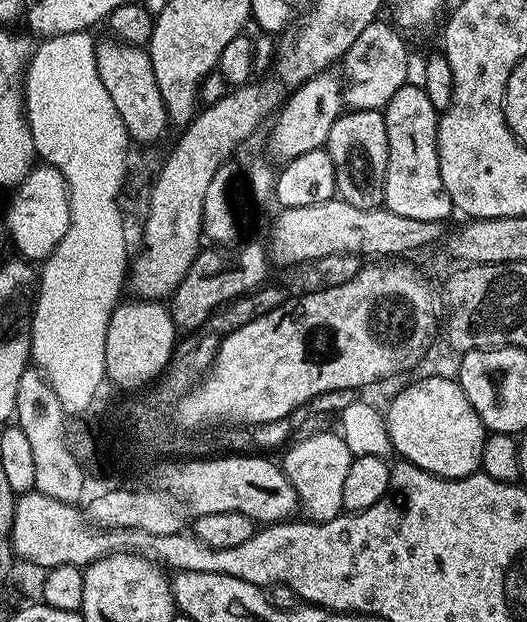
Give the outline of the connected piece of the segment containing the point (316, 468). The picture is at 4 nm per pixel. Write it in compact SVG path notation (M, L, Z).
M339 432L312 433L301 439L297 445L288 449L288 454L282 460L284 473L296 489L296 495L301 506L308 508L307 516L313 521L329 521L341 516L342 487L346 483L346 475L350 475L350 463L353 455L350 447L346 447Z

